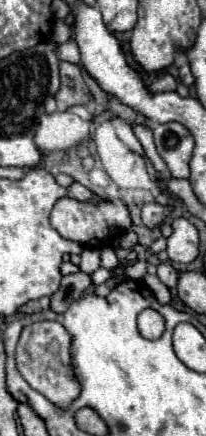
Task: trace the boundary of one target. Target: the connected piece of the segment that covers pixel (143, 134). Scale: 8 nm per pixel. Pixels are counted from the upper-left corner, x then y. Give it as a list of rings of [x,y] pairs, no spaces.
[[[133,124],[133,132],[135,132],[135,136],[139,138],[139,142],[141,142],[141,146],[143,146],[147,158],[153,162],[155,170],[157,170],[159,174],[167,174],[167,164],[163,162],[163,158],[161,158],[161,156],[157,154],[157,150],[155,150],[151,128],[145,126],[145,124]]]

